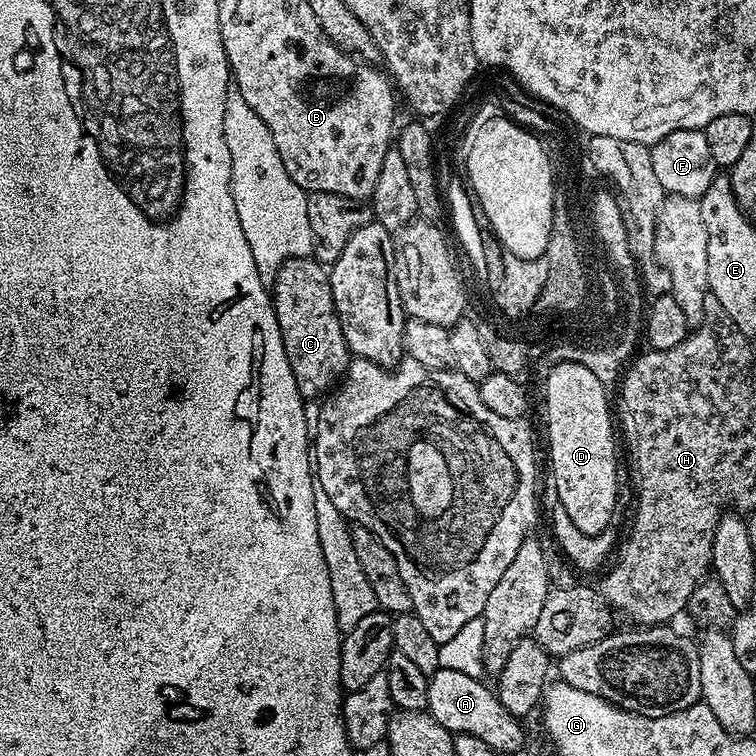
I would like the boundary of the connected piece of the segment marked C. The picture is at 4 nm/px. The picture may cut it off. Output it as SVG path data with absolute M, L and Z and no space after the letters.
M295 256L277 270L270 284L272 305L278 318L286 358L290 362L290 370L294 370L298 390L301 396L305 398L320 395L320 397L323 397L347 372L350 363L348 343L346 343L342 334L342 326L334 306L334 294L328 281L328 274L329 269L319 260L307 256Z

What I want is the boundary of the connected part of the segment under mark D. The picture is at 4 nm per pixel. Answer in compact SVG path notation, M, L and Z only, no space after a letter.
M562 361L548 370L546 377L548 377L548 385L544 388L544 404L548 407L548 460L552 463L552 476L556 479L555 499L562 506L562 510L566 510L566 514L570 514L570 518L574 521L574 526L578 526L578 530L582 530L582 534L598 534L598 530L606 530L613 527L612 515L616 512L616 495L620 492L620 472L616 469L616 440L618 444L618 432L614 427L613 409L612 412L608 409L608 393L610 392L597 376L578 361Z

